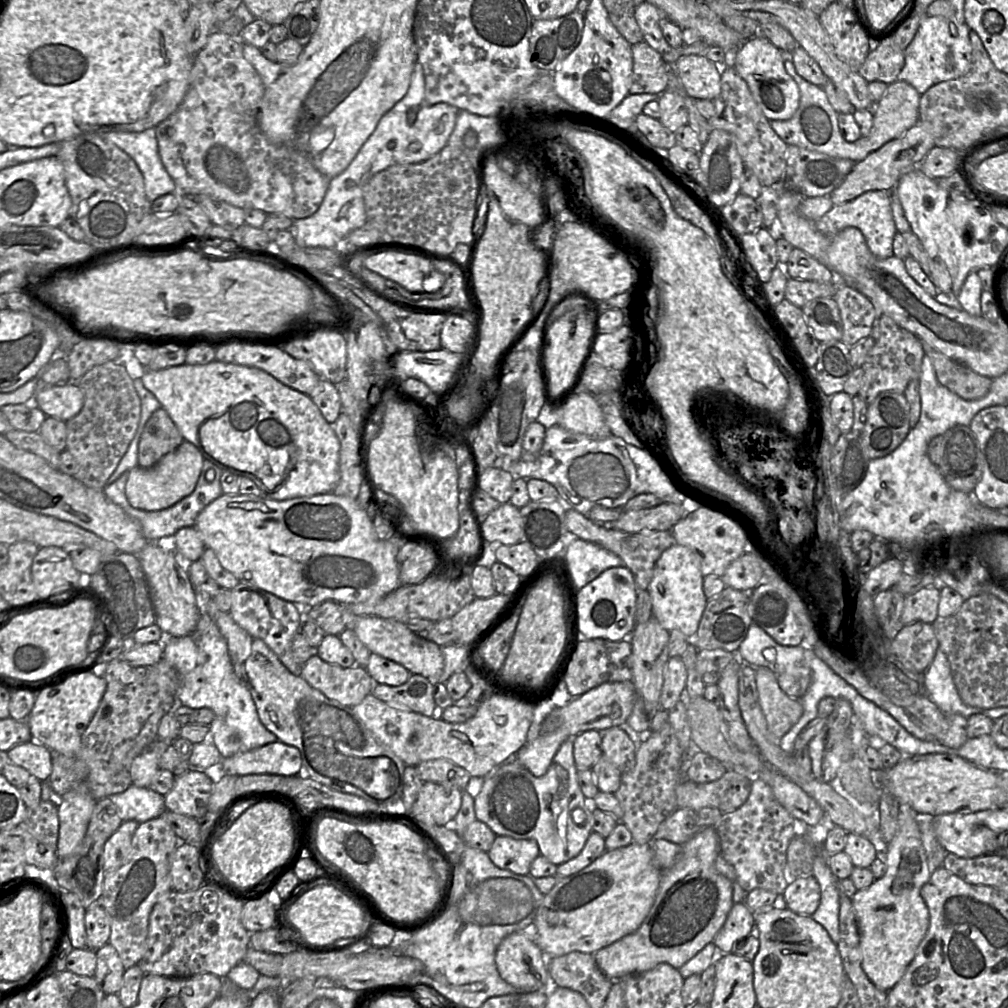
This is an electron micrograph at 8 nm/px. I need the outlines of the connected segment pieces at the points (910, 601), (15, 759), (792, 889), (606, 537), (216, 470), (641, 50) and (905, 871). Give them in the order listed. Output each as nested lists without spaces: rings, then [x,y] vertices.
[[[926,587],[907,595],[901,614],[902,625],[917,621],[932,624],[938,618],[938,604],[942,587]]]
[[[25,742],[7,751],[9,761],[26,769],[40,781],[48,781],[52,771],[52,751],[41,743]]]
[[[811,876],[791,879],[780,895],[780,905],[799,915],[811,916],[820,904],[821,890],[817,880]]]
[[[566,508],[566,527],[578,538],[597,544],[618,555],[633,573],[638,589],[648,589],[657,560],[666,549],[675,543],[671,531],[624,532],[593,522],[586,515],[572,508]]]
[[[204,458],[202,469],[193,492],[176,504],[161,510],[146,511],[135,508],[130,504],[125,495],[125,485],[129,471],[123,472],[113,483],[106,485],[103,491],[109,500],[119,505],[127,514],[139,521],[142,532],[148,542],[168,542],[170,537],[174,536],[179,529],[194,527],[199,513],[223,494],[220,484],[222,471],[221,468]]]
[[[645,41],[633,44],[631,94],[662,94],[668,88],[669,65]]]
[[[908,804],[899,805],[898,829],[887,844],[885,864],[885,875],[869,887],[857,890],[851,900],[860,935],[862,968],[878,989],[888,992],[914,959],[930,924],[929,910],[920,891],[931,874],[916,812]]]

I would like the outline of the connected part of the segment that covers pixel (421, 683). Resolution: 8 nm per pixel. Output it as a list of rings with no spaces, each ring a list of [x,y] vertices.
[[[411,674],[400,686],[375,684],[371,692],[376,698],[399,709],[410,710],[427,717],[441,718],[433,697],[433,685],[418,674]]]

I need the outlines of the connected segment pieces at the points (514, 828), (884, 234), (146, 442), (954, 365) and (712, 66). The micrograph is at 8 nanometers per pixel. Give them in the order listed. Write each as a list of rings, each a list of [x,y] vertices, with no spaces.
[[[568,739],[561,744],[547,772],[541,777],[534,776],[514,757],[484,778],[481,791],[474,799],[476,819],[485,823],[496,836],[535,840],[540,855],[559,866],[573,859],[582,851],[593,831],[593,807],[580,789],[577,782],[577,772],[573,755],[573,739]]]
[[[887,190],[867,191],[851,201],[834,205],[821,218],[815,220],[815,225],[820,232],[827,236],[834,236],[847,227],[856,227],[863,233],[867,246],[874,256],[886,259],[894,255],[893,239],[898,231]]]
[[[159,408],[146,422],[138,444],[138,466],[150,468],[175,450],[184,438],[168,413]]]
[[[921,341],[924,353],[930,357],[937,380],[953,393],[965,400],[984,397],[990,389],[992,379],[974,372],[964,364],[952,360]]]
[[[684,55],[674,64],[686,93],[695,99],[714,100],[721,92],[722,69],[705,55]]]

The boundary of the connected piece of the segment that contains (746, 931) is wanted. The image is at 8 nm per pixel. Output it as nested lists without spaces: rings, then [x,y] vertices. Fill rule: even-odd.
[[[744,902],[732,906],[726,921],[715,936],[715,946],[725,954],[733,954],[734,942],[746,938],[755,931],[754,913]]]

